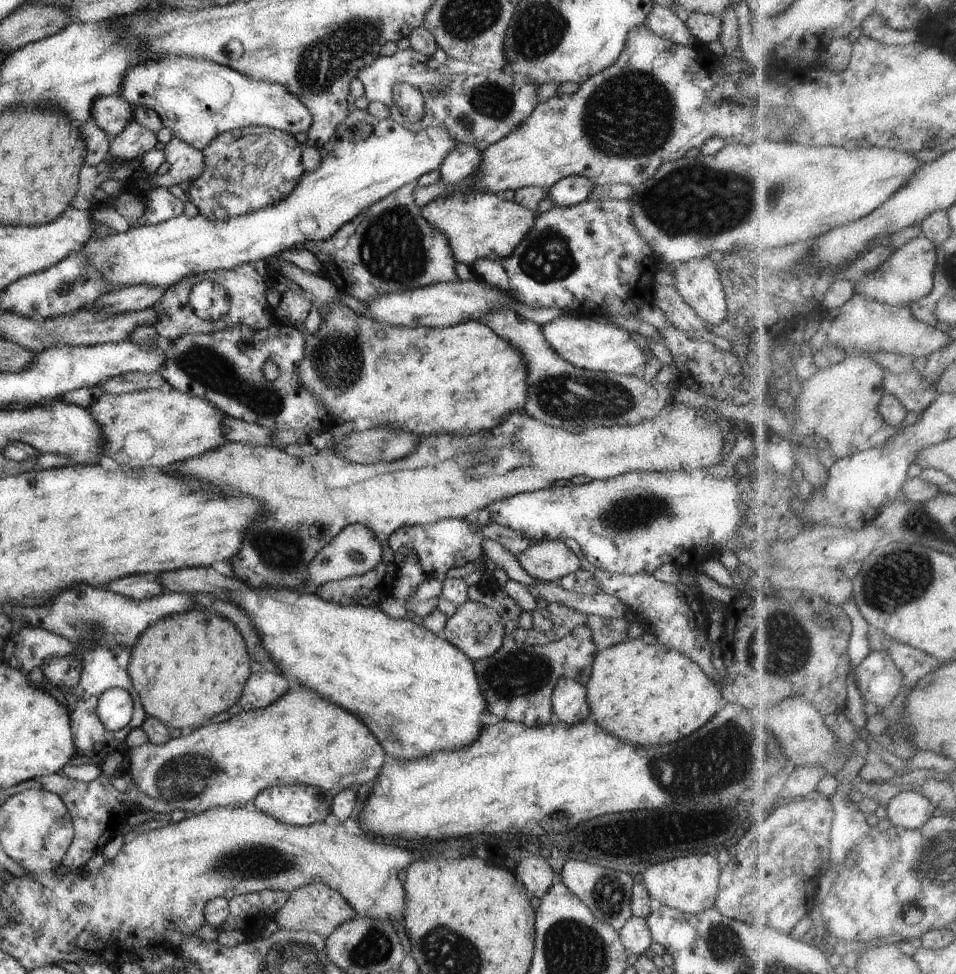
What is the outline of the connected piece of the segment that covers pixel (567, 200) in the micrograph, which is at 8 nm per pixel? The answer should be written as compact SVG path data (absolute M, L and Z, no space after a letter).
M572 175L559 180L547 189L547 196L559 207L567 207L588 199L593 188L591 180Z

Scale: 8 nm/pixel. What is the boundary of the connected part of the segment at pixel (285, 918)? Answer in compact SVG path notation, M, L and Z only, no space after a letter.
M310 883L289 894L284 906L276 912L274 920L281 929L316 933L325 939L341 924L358 916L359 914L339 892L322 883Z

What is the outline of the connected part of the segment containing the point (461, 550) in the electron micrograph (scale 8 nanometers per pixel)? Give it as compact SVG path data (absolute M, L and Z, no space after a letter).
M442 519L429 525L408 525L396 529L389 537L388 544L393 552L401 552L408 557L414 556L420 563L427 578L443 581L452 568L464 566L467 562L483 555L484 539L498 541L516 556L536 541L528 541L519 532L502 527L490 520L482 525L475 519Z

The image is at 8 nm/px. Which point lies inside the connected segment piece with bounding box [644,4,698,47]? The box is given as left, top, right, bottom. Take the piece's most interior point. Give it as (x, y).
(662, 20)

